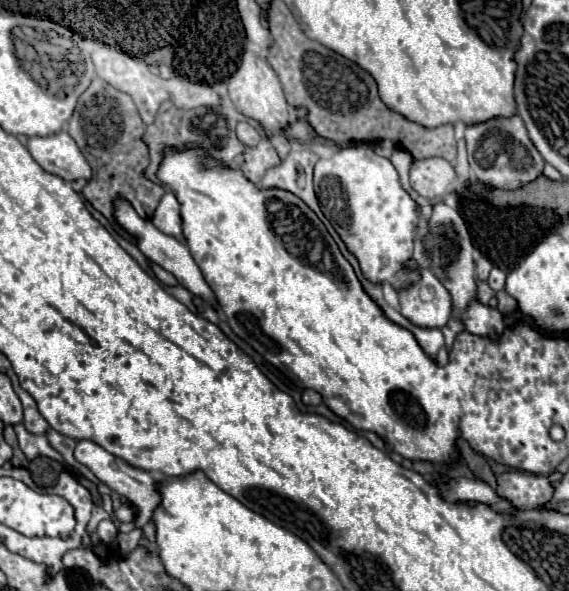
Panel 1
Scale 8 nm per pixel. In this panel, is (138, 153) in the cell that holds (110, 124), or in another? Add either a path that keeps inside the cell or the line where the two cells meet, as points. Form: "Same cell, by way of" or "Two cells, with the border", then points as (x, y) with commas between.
Same cell, by way of (122, 141)

